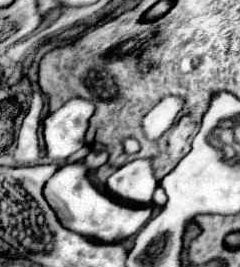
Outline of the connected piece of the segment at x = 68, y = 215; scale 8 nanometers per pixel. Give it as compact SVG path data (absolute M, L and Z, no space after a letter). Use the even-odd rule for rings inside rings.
M82 162L66 164L56 170L56 174L44 184L42 190L46 202L52 206L60 224L80 236L100 240L100 242L120 242L132 234L136 234L152 216L150 206L134 206L134 204L120 204L112 200L108 194L98 192L86 176L86 166Z

